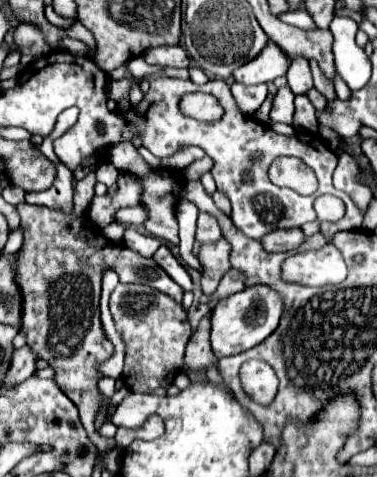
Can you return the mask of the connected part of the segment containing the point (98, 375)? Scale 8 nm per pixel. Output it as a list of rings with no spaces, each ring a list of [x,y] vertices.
[[[89,173],[85,179],[77,181],[73,187],[73,211],[65,213],[61,209],[37,207],[37,205],[19,205],[17,211],[21,215],[21,227],[25,231],[25,241],[19,251],[19,287],[23,287],[23,331],[27,333],[27,345],[41,357],[47,359],[55,369],[55,383],[61,391],[77,405],[81,423],[87,429],[87,435],[99,451],[117,449],[114,438],[102,437],[95,428],[95,415],[101,409],[101,391],[97,383],[105,377],[97,365],[107,361],[113,355],[113,343],[107,339],[101,319],[99,319],[99,297],[101,297],[101,277],[105,271],[115,271],[121,283],[141,283],[149,285],[177,303],[183,301],[183,289],[165,273],[153,259],[143,257],[123,245],[113,245],[89,219],[87,211],[93,201],[93,185],[95,175]]]

